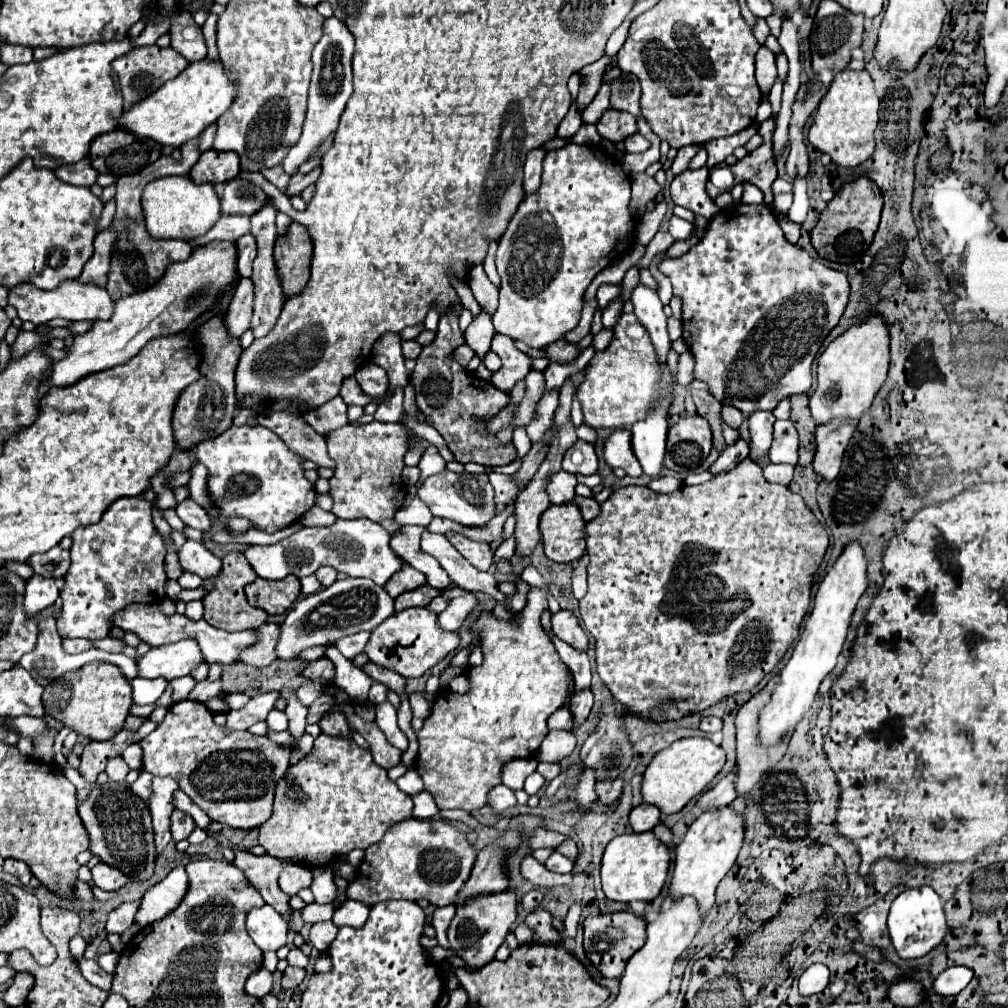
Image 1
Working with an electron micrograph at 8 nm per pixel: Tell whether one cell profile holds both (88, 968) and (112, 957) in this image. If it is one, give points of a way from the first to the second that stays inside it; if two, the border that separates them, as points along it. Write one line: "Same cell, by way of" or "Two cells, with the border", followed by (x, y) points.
Two cells, with the border (96, 959), (99, 963), (99, 966), (103, 970), (105, 970), (105, 972), (108, 972), (109, 974), (113, 975)

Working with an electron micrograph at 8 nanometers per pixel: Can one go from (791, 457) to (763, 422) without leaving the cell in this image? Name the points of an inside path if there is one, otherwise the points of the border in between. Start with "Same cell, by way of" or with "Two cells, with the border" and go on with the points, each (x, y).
Two cells, with the border (768, 454), (768, 451), (770, 450), (773, 441), (774, 425), (777, 420)

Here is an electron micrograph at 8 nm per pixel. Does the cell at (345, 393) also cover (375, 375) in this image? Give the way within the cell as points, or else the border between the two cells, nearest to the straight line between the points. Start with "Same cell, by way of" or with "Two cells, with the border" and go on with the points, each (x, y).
Two cells, with the border (354, 376), (357, 379), (357, 382), (359, 382), (359, 386), (361, 386), (363, 392), (366, 395), (369, 395), (373, 398), (383, 398)

